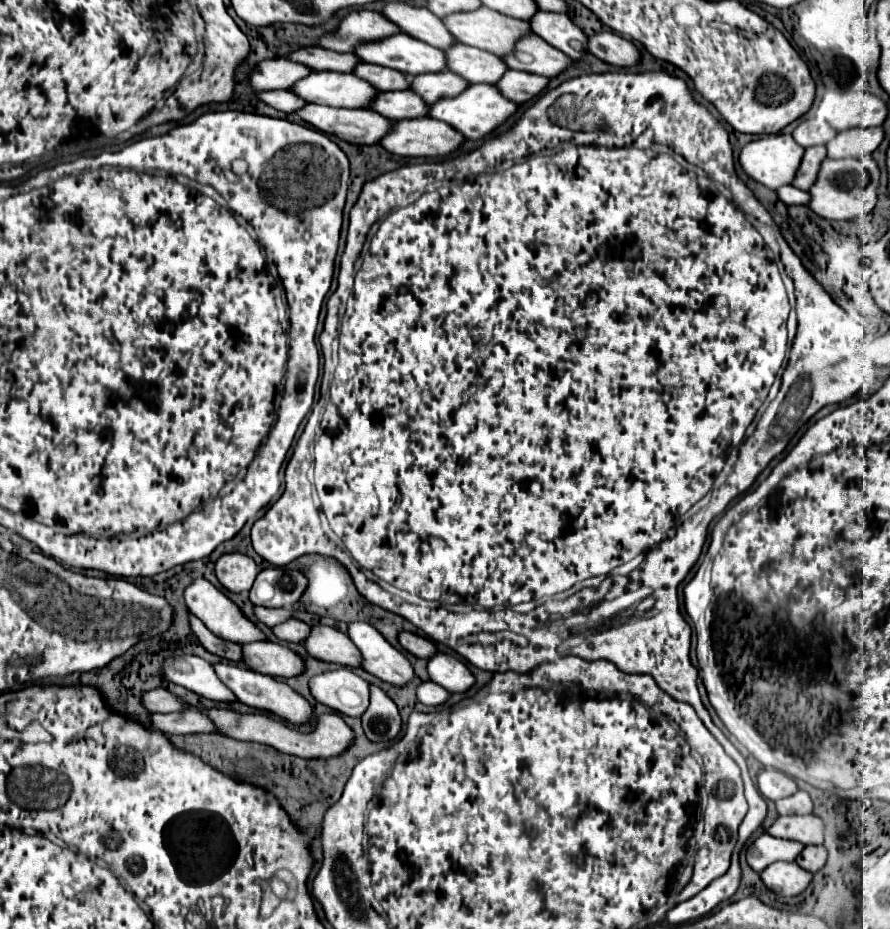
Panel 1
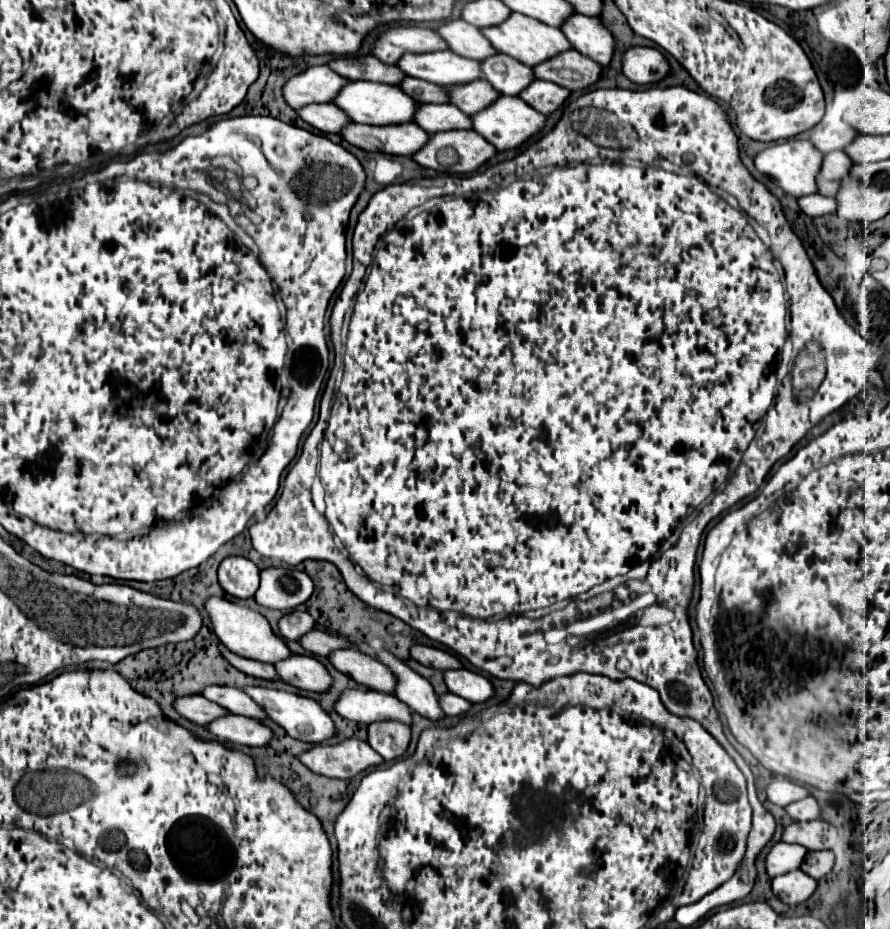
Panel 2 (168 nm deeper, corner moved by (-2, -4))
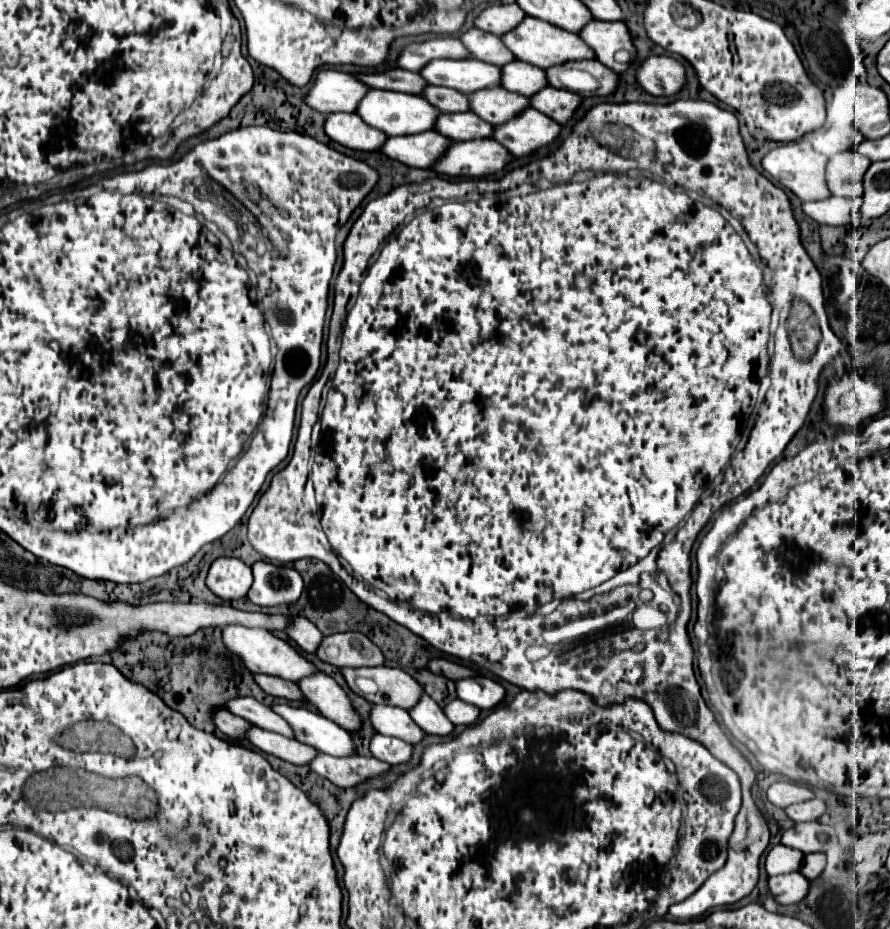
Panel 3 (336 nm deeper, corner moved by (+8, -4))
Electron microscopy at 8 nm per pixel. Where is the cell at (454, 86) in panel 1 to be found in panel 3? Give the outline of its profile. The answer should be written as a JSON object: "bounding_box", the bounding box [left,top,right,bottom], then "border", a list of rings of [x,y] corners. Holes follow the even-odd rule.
{"bounding_box":[469,86,531,126],"border":[[[501,86],[469,94],[469,100],[471,100],[471,112],[481,116],[483,120],[489,120],[493,126],[505,124],[523,110],[531,108],[531,102],[525,96],[517,92],[507,92]]]}

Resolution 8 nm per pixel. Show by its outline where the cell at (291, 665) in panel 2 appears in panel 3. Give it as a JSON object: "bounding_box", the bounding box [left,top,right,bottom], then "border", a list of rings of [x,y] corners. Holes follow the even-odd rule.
{"bounding_box":[299,674,363,732],"border":[[[313,674],[299,682],[299,688],[317,710],[349,732],[361,730],[363,722],[343,688],[327,674]]]}

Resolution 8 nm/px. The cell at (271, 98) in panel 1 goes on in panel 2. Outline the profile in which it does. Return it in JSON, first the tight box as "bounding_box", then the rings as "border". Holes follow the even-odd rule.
{"bounding_box":[295,104,351,134],"border":[[[307,104],[295,110],[297,116],[311,124],[313,128],[321,130],[321,132],[333,132],[337,134],[339,128],[343,124],[349,124],[351,120],[347,120],[347,116],[343,116],[343,112],[339,112],[339,108],[335,108],[333,104]]]}

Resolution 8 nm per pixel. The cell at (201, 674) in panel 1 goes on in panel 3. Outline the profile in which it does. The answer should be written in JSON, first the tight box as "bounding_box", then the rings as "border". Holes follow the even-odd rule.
{"bounding_box":[227,698,293,738],"border":[[[235,698],[227,704],[227,710],[249,720],[251,724],[263,728],[263,730],[269,730],[269,732],[277,732],[281,736],[287,736],[287,738],[293,738],[293,728],[281,718],[277,716],[269,706],[257,702],[255,698]]]}

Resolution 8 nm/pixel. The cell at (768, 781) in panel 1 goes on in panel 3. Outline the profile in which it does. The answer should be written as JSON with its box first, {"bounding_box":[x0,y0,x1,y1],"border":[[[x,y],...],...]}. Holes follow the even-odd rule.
{"bounding_box":[767,780,815,808],"border":[[[781,780],[781,782],[775,782],[773,786],[769,786],[767,798],[779,808],[787,808],[795,802],[807,802],[807,800],[815,798],[815,794],[811,788],[807,788],[803,784]]]}

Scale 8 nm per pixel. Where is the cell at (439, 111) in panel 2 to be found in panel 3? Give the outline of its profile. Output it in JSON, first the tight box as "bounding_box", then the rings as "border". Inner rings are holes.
{"bounding_box":[435,112,493,140],"border":[[[475,112],[461,114],[441,114],[437,118],[435,130],[451,140],[475,140],[475,138],[493,138],[493,126],[481,120]]]}

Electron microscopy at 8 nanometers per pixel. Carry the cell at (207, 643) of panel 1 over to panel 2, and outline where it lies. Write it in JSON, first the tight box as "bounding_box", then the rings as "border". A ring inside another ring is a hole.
{"bounding_box":[219,644,277,680],"border":[[[219,644],[219,652],[231,666],[241,670],[243,674],[249,674],[249,676],[255,676],[255,678],[265,678],[265,680],[277,680],[273,664],[265,664],[265,662],[257,662],[257,660],[251,660],[251,658],[237,656],[231,650],[227,650],[223,644]]]}

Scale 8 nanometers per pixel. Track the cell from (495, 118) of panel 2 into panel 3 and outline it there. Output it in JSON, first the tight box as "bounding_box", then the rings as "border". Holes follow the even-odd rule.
{"bounding_box":[493,108,563,158],"border":[[[529,108],[515,120],[503,126],[495,126],[493,140],[497,138],[497,142],[509,148],[515,158],[525,158],[539,148],[551,146],[559,138],[561,130],[563,126],[559,122],[551,120],[535,108]]]}

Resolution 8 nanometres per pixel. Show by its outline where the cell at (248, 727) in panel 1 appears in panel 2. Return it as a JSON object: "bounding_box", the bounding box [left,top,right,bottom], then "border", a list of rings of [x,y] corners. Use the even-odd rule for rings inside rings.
{"bounding_box":[297,738,383,778],"border":[[[345,738],[335,746],[315,744],[297,756],[309,770],[329,778],[353,778],[369,766],[377,766],[383,758],[363,740]]]}

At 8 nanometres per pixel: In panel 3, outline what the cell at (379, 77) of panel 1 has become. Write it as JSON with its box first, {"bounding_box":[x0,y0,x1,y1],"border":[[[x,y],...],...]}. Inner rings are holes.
{"bounding_box":[423,86,469,112],"border":[[[427,86],[423,96],[435,104],[441,112],[469,112],[469,98],[453,88],[441,88],[441,86]]]}

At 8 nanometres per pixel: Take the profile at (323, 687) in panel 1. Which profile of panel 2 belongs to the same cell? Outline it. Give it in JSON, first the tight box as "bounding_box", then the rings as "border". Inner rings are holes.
{"bounding_box":[335,688,411,724],"border":[[[345,688],[335,702],[335,710],[339,716],[371,724],[375,720],[403,720],[405,724],[411,724],[411,708],[397,700],[391,694],[383,694],[377,690],[361,690],[361,688]]]}

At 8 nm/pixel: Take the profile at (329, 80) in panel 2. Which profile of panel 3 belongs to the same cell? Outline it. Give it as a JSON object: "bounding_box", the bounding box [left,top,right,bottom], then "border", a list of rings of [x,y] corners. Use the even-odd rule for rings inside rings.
{"bounding_box":[305,70,371,114],"border":[[[321,70],[311,82],[311,92],[305,102],[323,114],[355,112],[361,98],[369,90],[371,88],[367,84],[351,74],[343,74],[339,70]]]}

